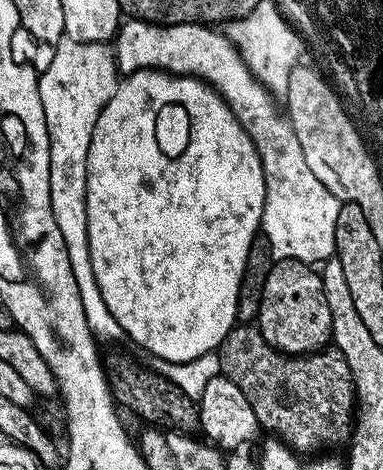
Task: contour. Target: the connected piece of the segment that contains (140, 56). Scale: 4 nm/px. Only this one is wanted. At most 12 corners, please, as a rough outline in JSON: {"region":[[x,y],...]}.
{"region":[[127,18],[117,70],[214,88],[264,169],[275,260],[335,254],[342,203],[221,30]]}

